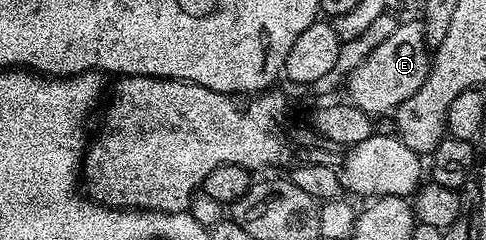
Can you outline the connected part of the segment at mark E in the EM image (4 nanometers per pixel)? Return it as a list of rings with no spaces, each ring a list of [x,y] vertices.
[[[417,21],[417,23],[401,23],[389,36],[386,37],[382,43],[377,43],[373,47],[373,52],[354,69],[349,75],[349,95],[347,95],[348,102],[357,106],[363,113],[372,117],[388,116],[390,113],[396,112],[399,105],[403,105],[403,101],[407,101],[407,97],[411,97],[411,93],[419,93],[419,85],[423,85],[429,76],[429,69],[431,66],[431,51],[425,46],[425,25],[424,22]]]

